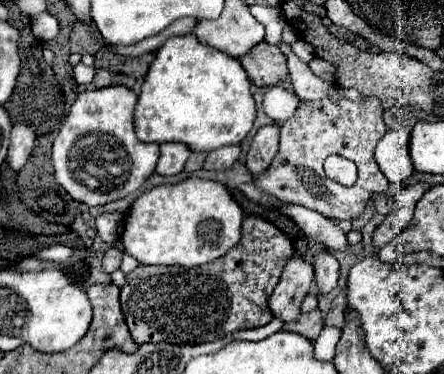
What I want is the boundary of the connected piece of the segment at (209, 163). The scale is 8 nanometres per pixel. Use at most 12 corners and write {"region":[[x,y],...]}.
{"region":[[238,147],[210,151],[204,169],[228,169],[240,155]]}

